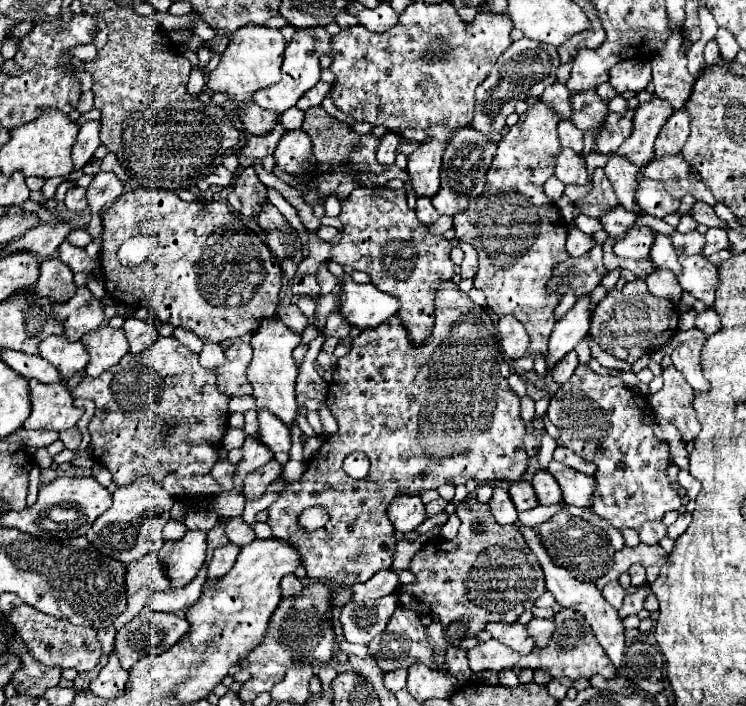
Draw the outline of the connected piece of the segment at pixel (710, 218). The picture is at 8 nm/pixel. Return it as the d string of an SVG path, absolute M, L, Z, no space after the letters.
M696 202L694 208L692 208L692 216L694 216L694 220L696 220L698 224L704 224L704 226L708 226L708 228L722 228L722 230L726 230L726 232L730 230L730 228L728 228L728 222L720 220L710 204Z

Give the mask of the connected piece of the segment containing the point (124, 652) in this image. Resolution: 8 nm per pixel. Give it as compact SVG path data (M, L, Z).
M144 608L130 624L126 624L116 634L116 646L114 652L120 656L120 664L130 670L130 666L140 660L142 656L154 656L166 652L170 646L174 646L186 632L190 630L190 622L186 618L180 618L178 614L168 612L154 612L150 608Z

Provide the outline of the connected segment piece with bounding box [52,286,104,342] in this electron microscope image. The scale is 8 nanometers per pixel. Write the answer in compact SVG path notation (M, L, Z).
M80 286L70 300L56 302L52 310L56 318L62 320L66 328L64 334L72 342L80 340L86 332L98 328L104 320L102 302L86 286Z

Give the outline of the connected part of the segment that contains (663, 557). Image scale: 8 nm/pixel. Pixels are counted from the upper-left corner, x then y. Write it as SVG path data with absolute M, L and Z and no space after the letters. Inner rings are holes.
M638 544L636 548L624 546L620 552L615 552L612 568L606 573L606 576L596 580L596 586L600 590L606 582L618 580L620 574L630 568L630 564L642 564L646 568L648 582L654 582L660 574L660 568L666 564L666 560L668 560L668 554L660 544L656 546Z

